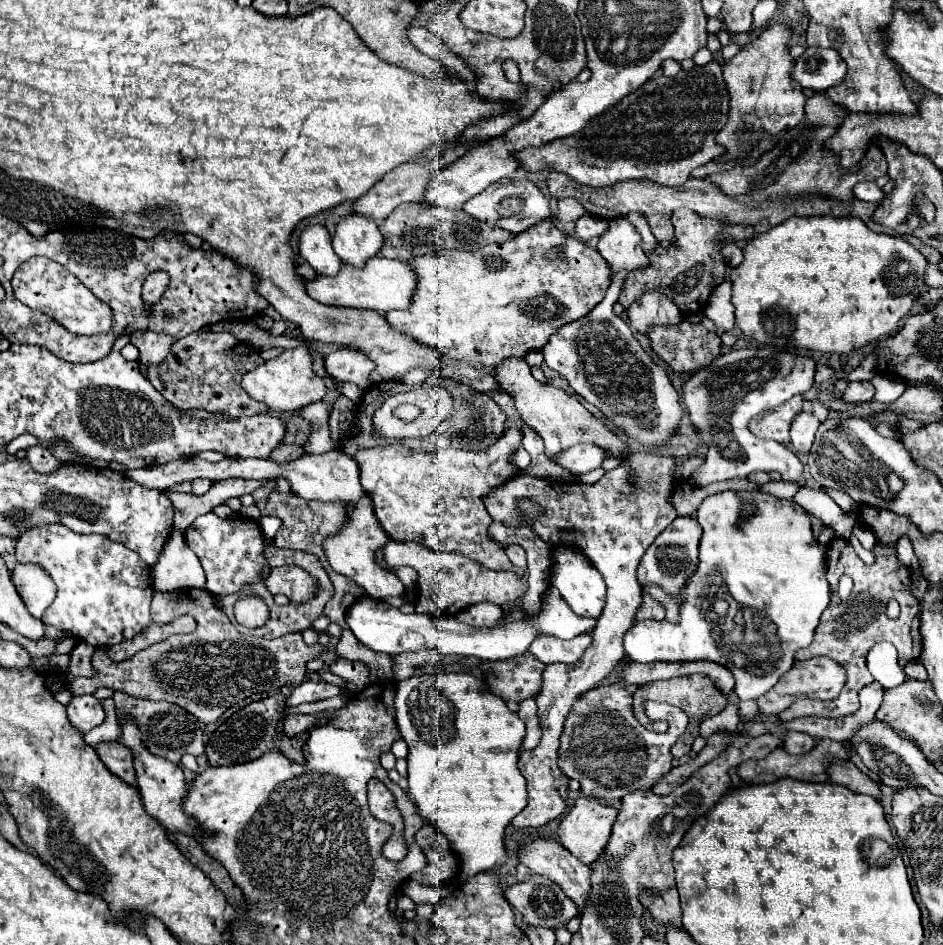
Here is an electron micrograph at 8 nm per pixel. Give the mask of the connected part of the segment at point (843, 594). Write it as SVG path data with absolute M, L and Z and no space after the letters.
M841 576L839 586L837 586L837 596L839 596L841 602L847 602L849 594L851 594L851 588L853 588L853 580L849 576Z

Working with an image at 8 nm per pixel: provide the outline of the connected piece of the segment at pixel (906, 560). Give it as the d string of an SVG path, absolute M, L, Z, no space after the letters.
M901 538L897 542L897 558L911 574L919 574L919 560L917 560L913 548L911 548L909 538Z

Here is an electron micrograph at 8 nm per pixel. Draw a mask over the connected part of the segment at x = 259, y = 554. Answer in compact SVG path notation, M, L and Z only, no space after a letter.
M209 512L199 516L185 532L185 540L189 548L197 554L201 560L201 566L207 576L207 590L213 594L237 594L247 584L257 584L257 580L263 580L269 576L271 566L265 558L265 538L261 534L261 528L255 520L245 516L233 516L233 518L219 518L217 514Z

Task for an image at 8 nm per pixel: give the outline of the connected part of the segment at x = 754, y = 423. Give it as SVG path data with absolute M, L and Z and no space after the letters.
M797 394L789 398L785 404L781 404L779 408L775 408L773 412L765 414L761 420L753 418L749 422L749 430L757 438L769 438L781 444L789 444L789 426L791 426L793 416L801 410L801 406L803 406L803 396Z

